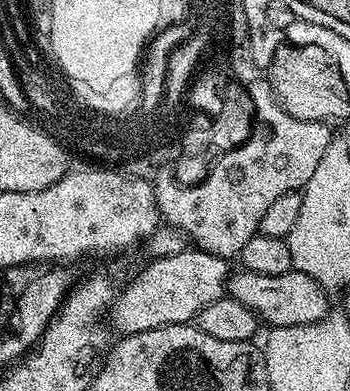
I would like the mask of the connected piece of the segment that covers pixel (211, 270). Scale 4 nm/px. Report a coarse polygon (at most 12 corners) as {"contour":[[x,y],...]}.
{"contour":[[190,246],[117,293],[122,336],[189,324],[221,296],[227,261]]}

